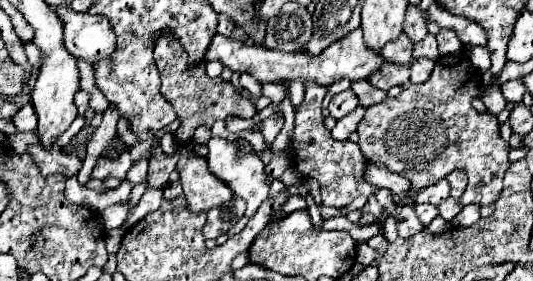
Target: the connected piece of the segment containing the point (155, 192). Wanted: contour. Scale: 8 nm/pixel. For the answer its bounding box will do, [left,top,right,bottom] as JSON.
[128,187,164,225]

